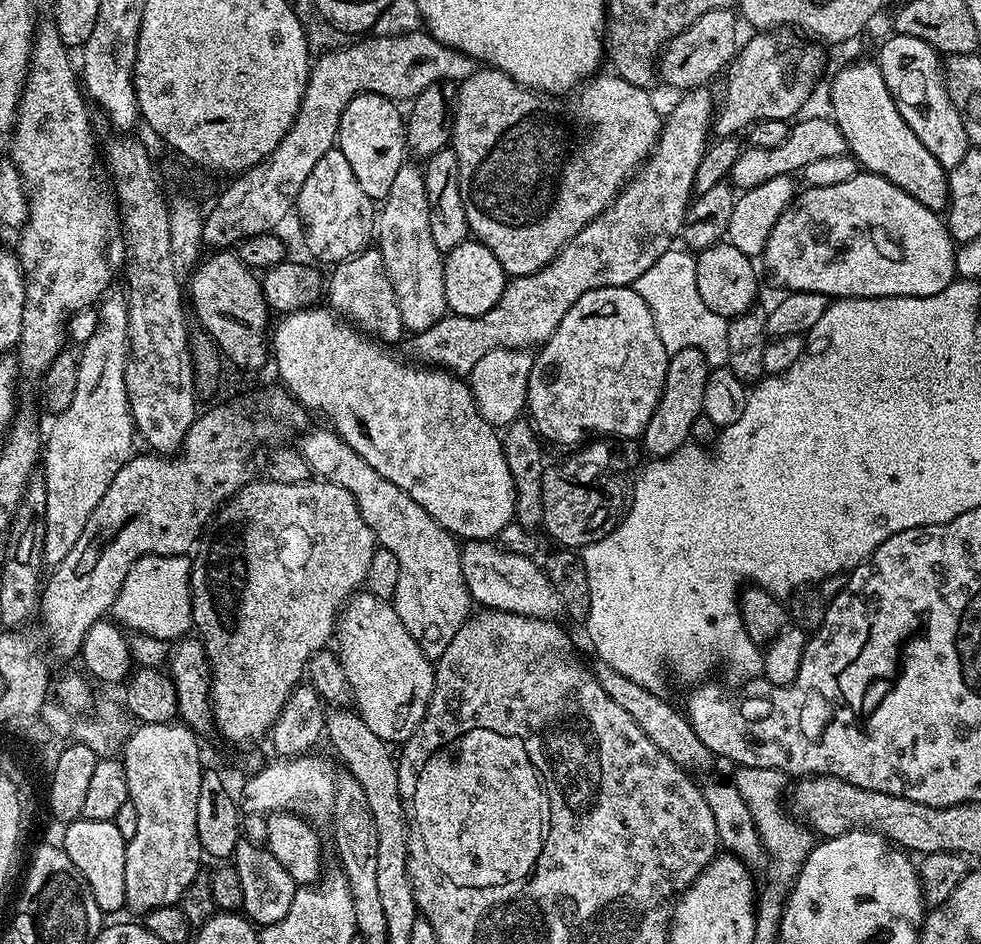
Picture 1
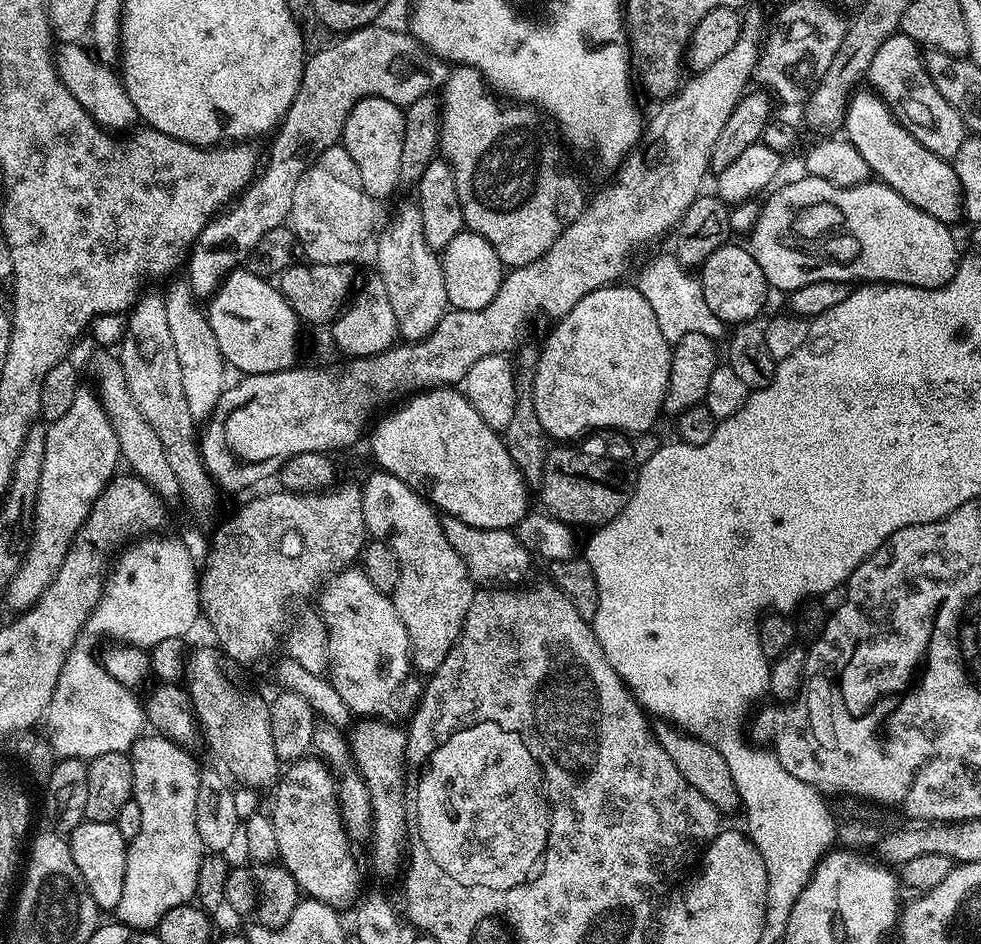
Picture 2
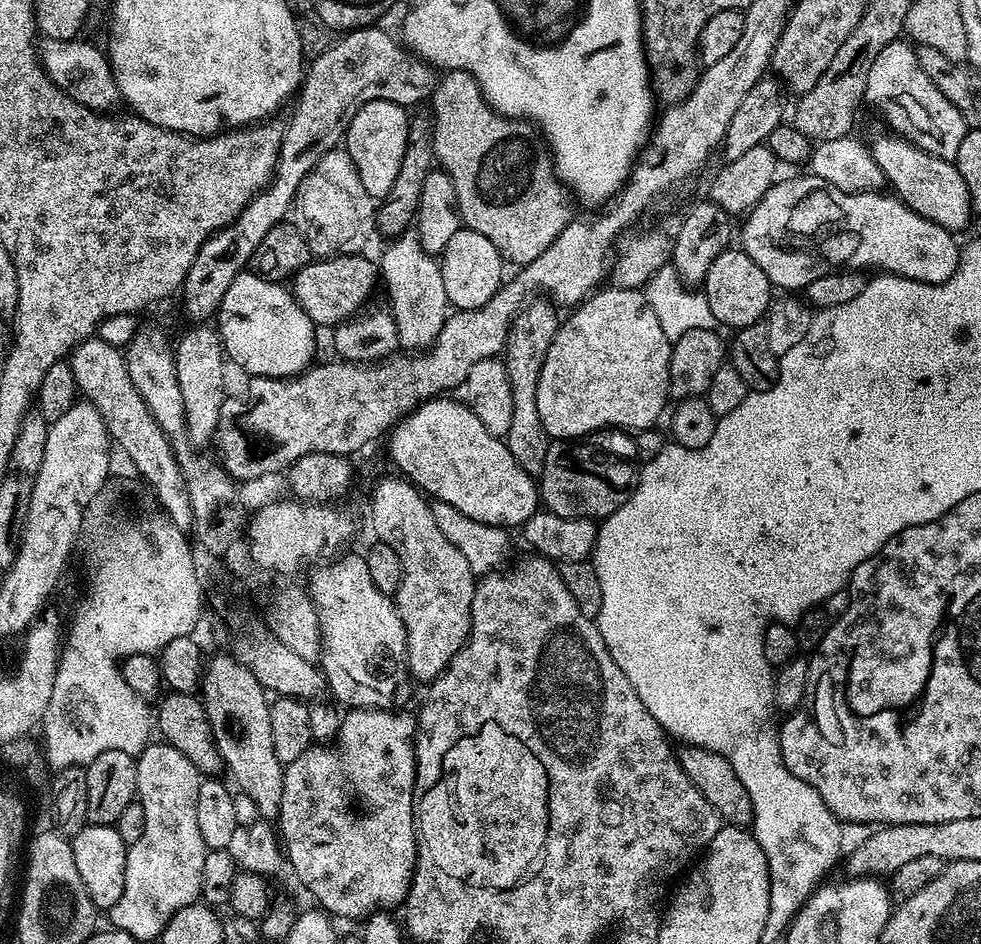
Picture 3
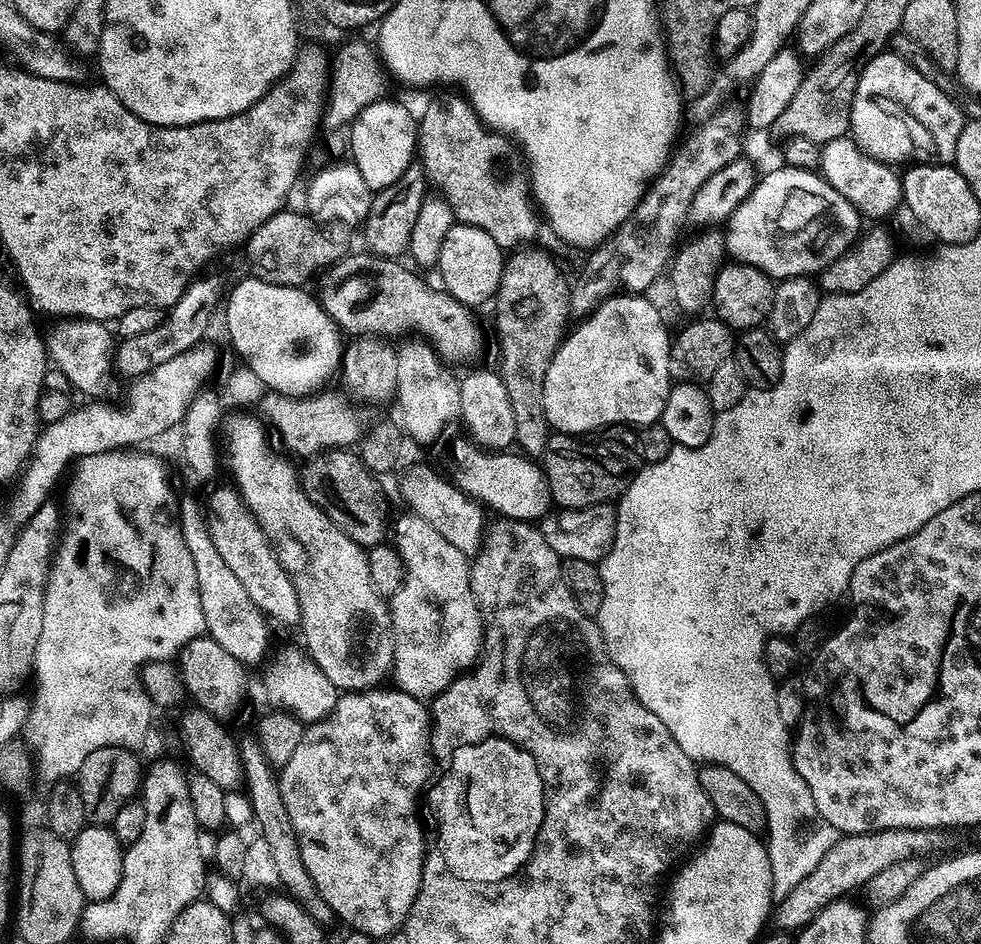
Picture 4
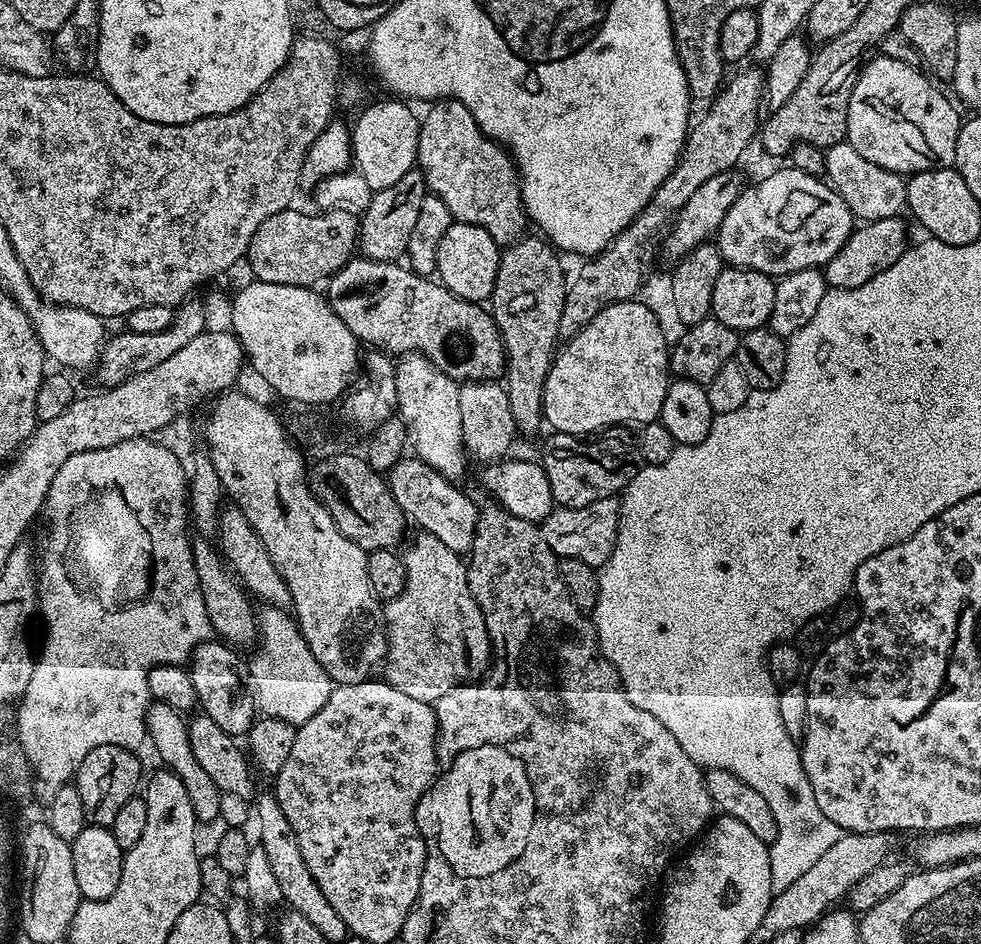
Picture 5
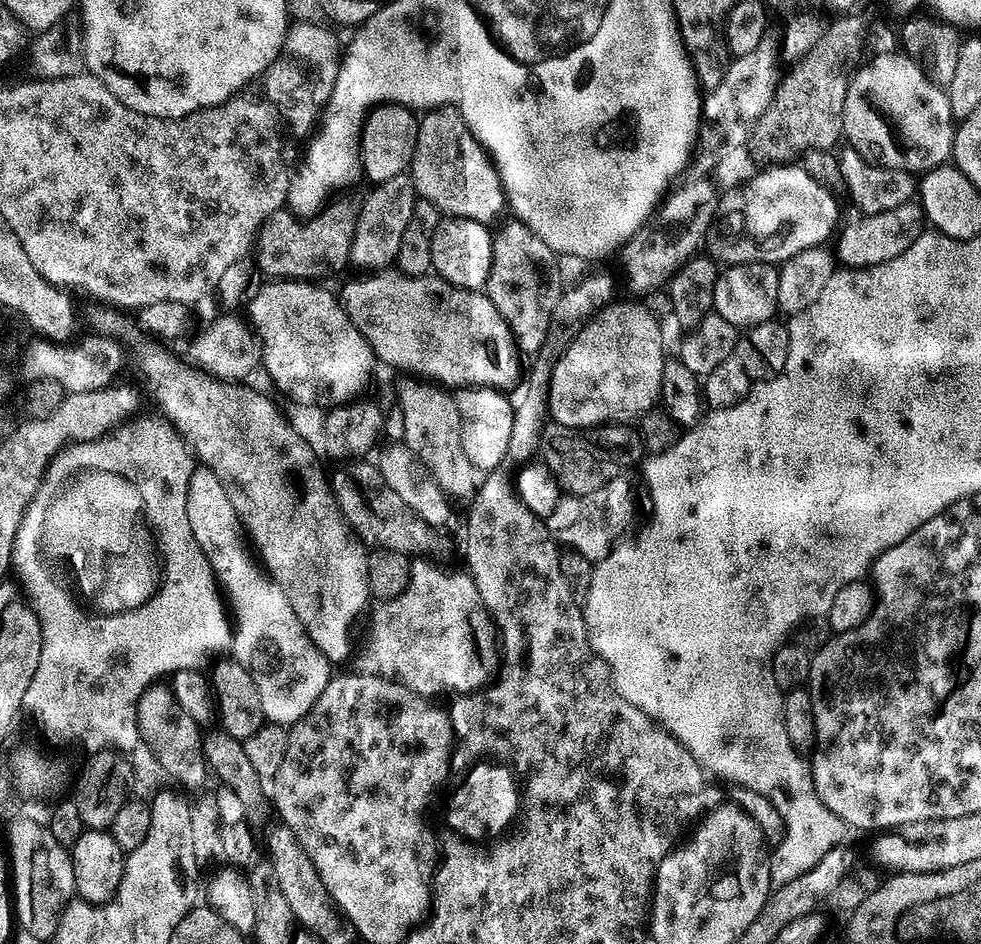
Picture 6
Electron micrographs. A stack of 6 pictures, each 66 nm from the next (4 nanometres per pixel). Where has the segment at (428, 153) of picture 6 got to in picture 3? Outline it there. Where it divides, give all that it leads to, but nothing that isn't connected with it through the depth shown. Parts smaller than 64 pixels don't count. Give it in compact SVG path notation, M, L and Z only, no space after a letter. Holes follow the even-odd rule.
M462 68L445 71L437 79L430 97L432 117L432 150L439 167L454 182L463 227L490 238L509 265L523 266L534 262L564 225L572 223L574 197L556 175L552 153L540 131L530 120L501 116L488 104L478 82Z

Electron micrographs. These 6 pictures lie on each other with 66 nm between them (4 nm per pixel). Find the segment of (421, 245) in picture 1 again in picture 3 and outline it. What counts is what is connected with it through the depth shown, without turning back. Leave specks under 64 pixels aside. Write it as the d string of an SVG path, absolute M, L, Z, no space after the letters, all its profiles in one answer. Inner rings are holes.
M408 230L395 237L383 249L378 261L382 284L388 287L388 300L396 322L396 339L404 350L423 350L436 341L436 336L450 315L446 286L442 286L442 270L437 257L424 252L415 231Z

